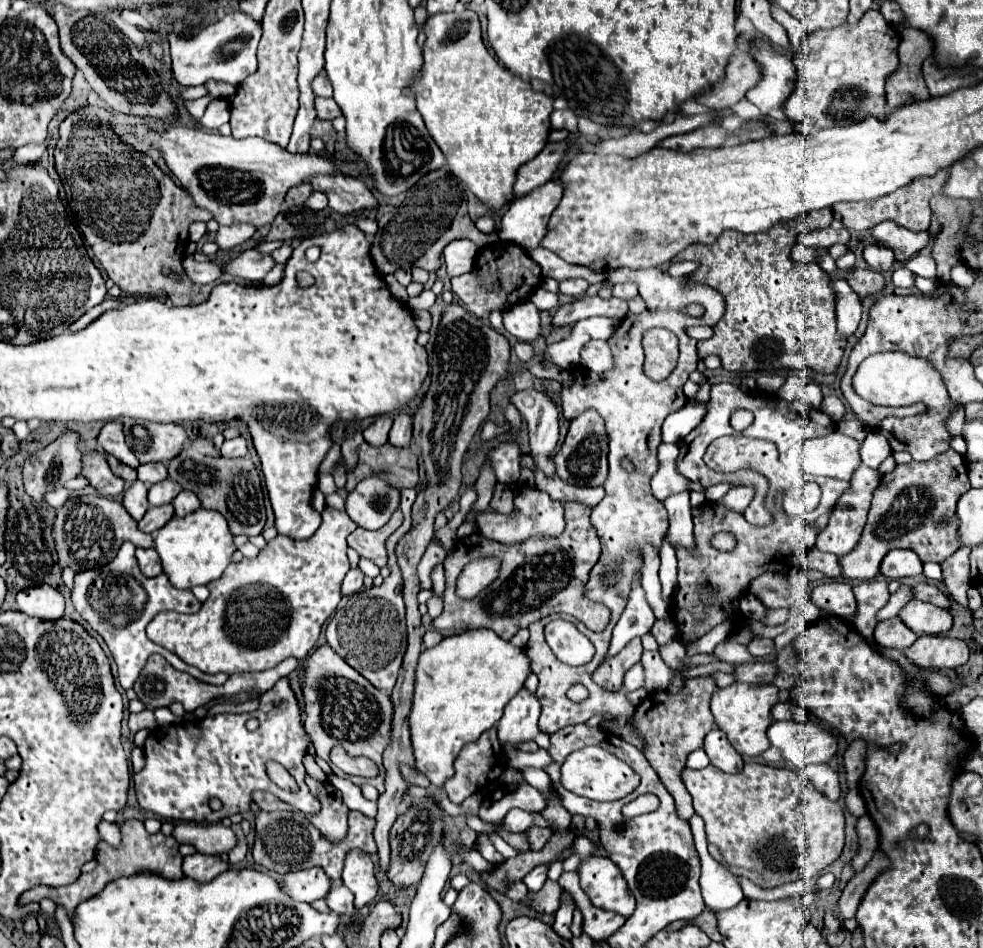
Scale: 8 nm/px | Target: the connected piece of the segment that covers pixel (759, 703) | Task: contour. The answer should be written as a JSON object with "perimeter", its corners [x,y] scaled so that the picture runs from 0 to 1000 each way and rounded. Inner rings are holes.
{"perimeter":[[[745,720],[737,727],[728,727],[722,739],[722,750],[726,754],[728,765],[741,775],[741,782],[749,788],[753,796],[771,799],[775,792],[783,788],[779,777],[779,769],[787,761],[783,748],[791,742],[791,727],[783,723],[761,723],[761,720]]]}

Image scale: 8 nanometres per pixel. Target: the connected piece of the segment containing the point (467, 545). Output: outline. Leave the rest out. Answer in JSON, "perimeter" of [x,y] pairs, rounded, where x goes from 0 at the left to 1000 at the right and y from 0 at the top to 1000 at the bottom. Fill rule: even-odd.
{"perimeter":[[[574,531],[576,537],[576,560],[570,566],[555,569],[543,566],[531,575],[515,577],[494,569],[490,562],[480,562],[464,573],[462,585],[452,590],[452,645],[439,653],[439,661],[446,666],[474,666],[496,661],[503,664],[511,674],[519,674],[527,664],[537,661],[539,657],[560,649],[560,647],[578,647],[588,651],[598,664],[612,666],[621,653],[621,645],[604,634],[594,632],[592,615],[600,598],[608,592],[610,573],[606,560],[600,554],[600,537],[588,531]],[[488,588],[509,590],[507,611],[503,611],[490,626],[480,632],[470,632],[464,628],[464,613],[470,600]]]}

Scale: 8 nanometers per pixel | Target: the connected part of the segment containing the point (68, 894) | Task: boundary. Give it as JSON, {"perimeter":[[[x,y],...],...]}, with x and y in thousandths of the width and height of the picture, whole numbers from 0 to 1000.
{"perimeter":[[[130,864],[124,870],[124,891],[122,893],[112,893],[110,889],[104,889],[104,893],[100,896],[100,915],[92,921],[83,921],[77,931],[65,934],[65,936],[49,936],[49,934],[39,934],[33,936],[28,940],[24,940],[18,948],[18,955],[28,955],[28,953],[41,953],[43,948],[53,948],[59,957],[67,959],[69,969],[75,969],[77,957],[81,953],[85,953],[87,948],[92,948],[94,944],[102,942],[110,931],[122,927],[122,925],[134,925],[134,923],[142,923],[142,921],[157,921],[157,923],[165,923],[167,927],[183,927],[187,925],[185,921],[185,902],[181,898],[183,889],[177,883],[169,883],[165,879],[151,879],[146,874],[146,868],[140,864]]]}

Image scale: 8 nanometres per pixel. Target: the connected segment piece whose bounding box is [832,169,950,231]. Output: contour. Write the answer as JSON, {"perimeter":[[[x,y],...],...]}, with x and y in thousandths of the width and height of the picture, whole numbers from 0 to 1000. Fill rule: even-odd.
{"perimeter":[[[956,178],[952,185],[930,189],[924,195],[920,195],[918,199],[914,199],[897,210],[889,210],[889,212],[881,212],[881,214],[850,214],[846,220],[863,244],[883,244],[885,239],[889,239],[901,231],[911,233],[914,237],[918,237],[926,244],[944,244],[946,231],[948,231],[948,223],[946,223],[944,214],[952,204],[956,204],[958,193],[962,193],[964,185],[966,185],[964,178]]]}

